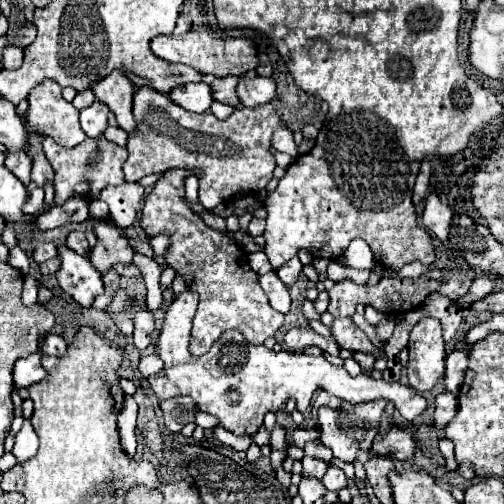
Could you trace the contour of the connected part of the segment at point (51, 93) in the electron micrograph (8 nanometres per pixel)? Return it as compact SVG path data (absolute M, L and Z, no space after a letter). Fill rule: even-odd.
M44 80L28 96L28 122L42 136L52 136L62 146L76 146L86 136L80 128L80 112L62 98L62 88L54 80Z

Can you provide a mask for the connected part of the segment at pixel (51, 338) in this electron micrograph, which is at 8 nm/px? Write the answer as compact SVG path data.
M46 334L40 344L42 354L52 354L52 356L62 356L66 352L66 348L68 348L66 340L58 334Z

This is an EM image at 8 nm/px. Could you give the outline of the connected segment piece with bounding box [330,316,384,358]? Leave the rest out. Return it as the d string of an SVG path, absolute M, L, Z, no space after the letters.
M334 318L332 320L332 326L330 326L330 332L334 336L334 342L340 346L340 348L346 348L346 350L362 350L362 352L374 352L376 358L384 356L384 350L380 348L374 348L372 342L366 338L366 334L352 322L352 318Z

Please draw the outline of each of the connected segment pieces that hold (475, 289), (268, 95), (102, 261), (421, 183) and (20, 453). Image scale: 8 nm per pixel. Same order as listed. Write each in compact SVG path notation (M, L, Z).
M478 272L478 276L476 276L476 280L474 280L474 284L472 284L472 288L470 288L470 292L464 296L464 298L457 299L456 305L462 308L465 305L470 306L472 302L476 302L476 300L480 300L480 298L484 298L486 294L490 294L494 290L494 280L488 276L488 274L484 274L484 272Z
M242 76L236 88L236 94L244 106L260 106L266 102L272 102L276 96L276 84L272 78L262 76Z
M96 220L94 234L98 242L90 256L90 262L96 270L106 272L114 266L114 262L132 262L134 250L128 238L110 220Z
M422 160L422 166L420 166L420 172L418 172L418 178L416 178L416 182L414 185L414 194L418 196L418 198L424 198L427 196L430 191L428 191L430 185L430 176L432 170L428 160Z
M24 419L20 432L16 434L12 454L16 456L16 462L26 462L26 460L34 458L36 452L38 452L38 436L30 424L30 419Z

